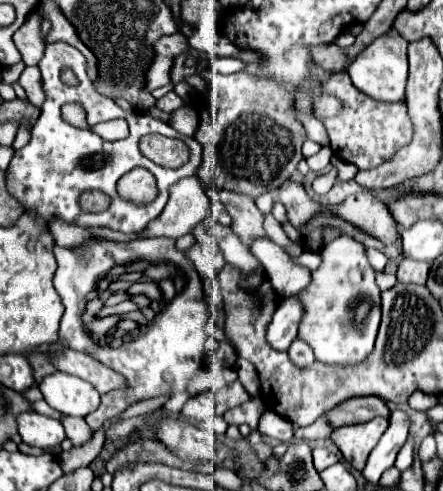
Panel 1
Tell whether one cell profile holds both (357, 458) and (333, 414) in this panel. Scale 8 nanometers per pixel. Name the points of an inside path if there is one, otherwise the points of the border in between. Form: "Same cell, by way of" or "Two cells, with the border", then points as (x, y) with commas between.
Two cells, with the border (333, 429), (337, 429), (338, 427), (345, 427), (348, 425), (367, 423), (371, 418), (376, 417), (389, 418)

